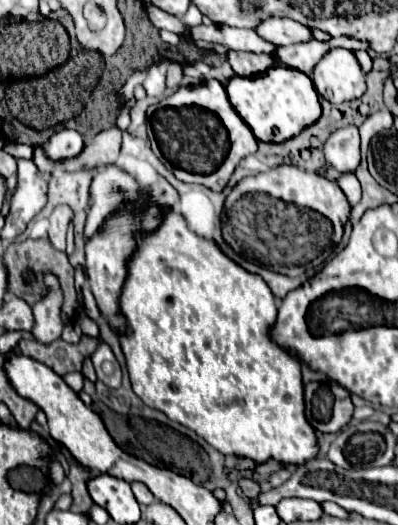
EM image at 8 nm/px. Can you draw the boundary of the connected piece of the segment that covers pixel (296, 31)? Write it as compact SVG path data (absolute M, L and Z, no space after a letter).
M269 18L257 28L257 32L275 46L287 46L287 44L313 40L311 28L291 18Z

